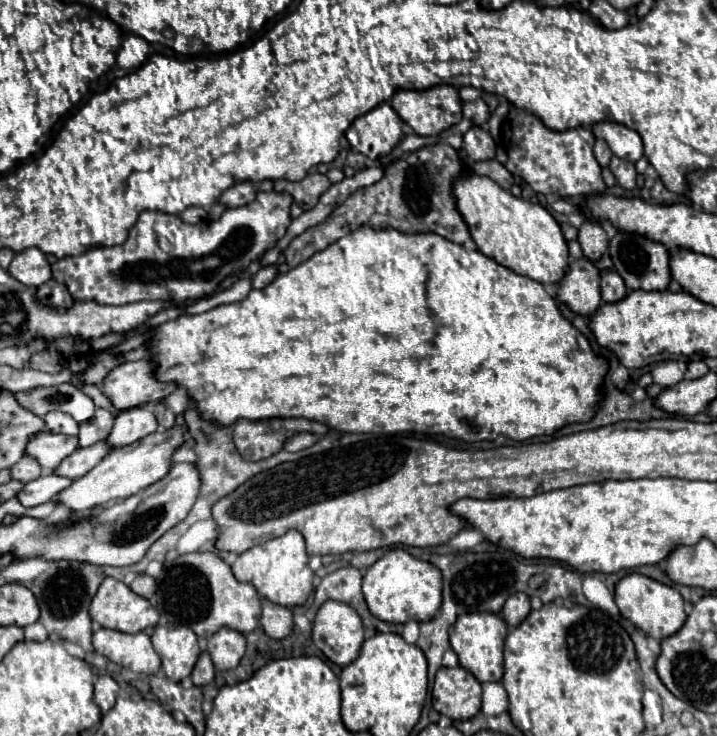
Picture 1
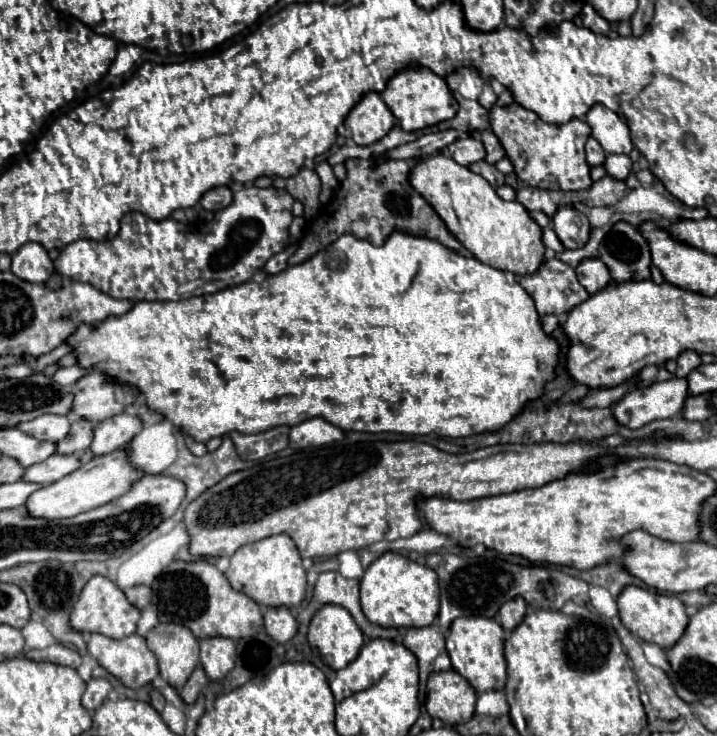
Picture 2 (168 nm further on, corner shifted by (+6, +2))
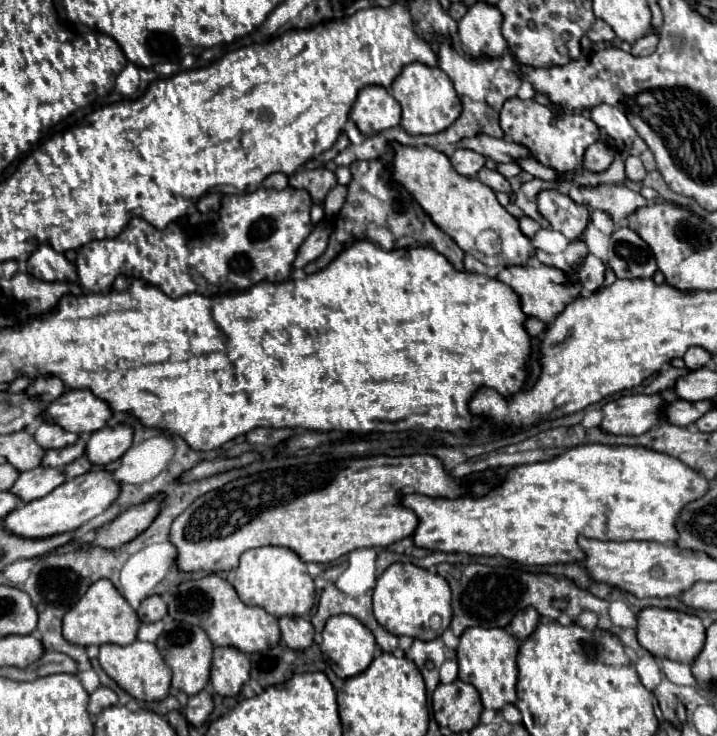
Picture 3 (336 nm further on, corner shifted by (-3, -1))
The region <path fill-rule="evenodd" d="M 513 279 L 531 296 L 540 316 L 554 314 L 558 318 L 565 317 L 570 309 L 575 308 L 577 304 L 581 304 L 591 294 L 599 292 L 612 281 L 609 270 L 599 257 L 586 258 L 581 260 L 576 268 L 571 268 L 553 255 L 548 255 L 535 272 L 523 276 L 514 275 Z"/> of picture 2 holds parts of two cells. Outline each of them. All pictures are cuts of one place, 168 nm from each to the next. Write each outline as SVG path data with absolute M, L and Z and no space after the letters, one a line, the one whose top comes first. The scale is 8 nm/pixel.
M548 255L535 272L523 276L514 275L513 279L531 296L540 316L554 314L558 318L565 317L570 309L575 308L577 304L581 304L590 296L585 287L579 283L574 268L553 255Z
M599 257L581 260L574 270L579 283L585 287L590 295L599 292L612 281L609 270L602 263L602 260L599 260Z

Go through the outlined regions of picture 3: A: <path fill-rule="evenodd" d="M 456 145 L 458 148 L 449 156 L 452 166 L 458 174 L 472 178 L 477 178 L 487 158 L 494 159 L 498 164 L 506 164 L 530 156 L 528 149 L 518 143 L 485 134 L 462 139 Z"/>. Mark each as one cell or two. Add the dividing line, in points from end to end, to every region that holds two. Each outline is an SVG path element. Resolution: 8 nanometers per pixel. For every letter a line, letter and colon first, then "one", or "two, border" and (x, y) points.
A: two, border (458, 147), (476, 150), (487, 157)

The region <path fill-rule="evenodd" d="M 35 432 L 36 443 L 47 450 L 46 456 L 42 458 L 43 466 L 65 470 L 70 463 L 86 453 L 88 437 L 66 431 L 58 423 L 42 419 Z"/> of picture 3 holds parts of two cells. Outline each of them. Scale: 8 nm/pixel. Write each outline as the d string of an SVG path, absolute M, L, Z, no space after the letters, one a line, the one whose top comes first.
M42 419L40 426L34 433L34 439L39 446L46 450L62 449L73 445L79 439L77 433L66 431L64 427L58 426L49 420Z
M79 436L79 439L76 443L73 443L73 445L62 449L47 450L46 456L42 458L41 465L65 470L70 463L79 459L82 455L85 455L87 440L88 437Z

